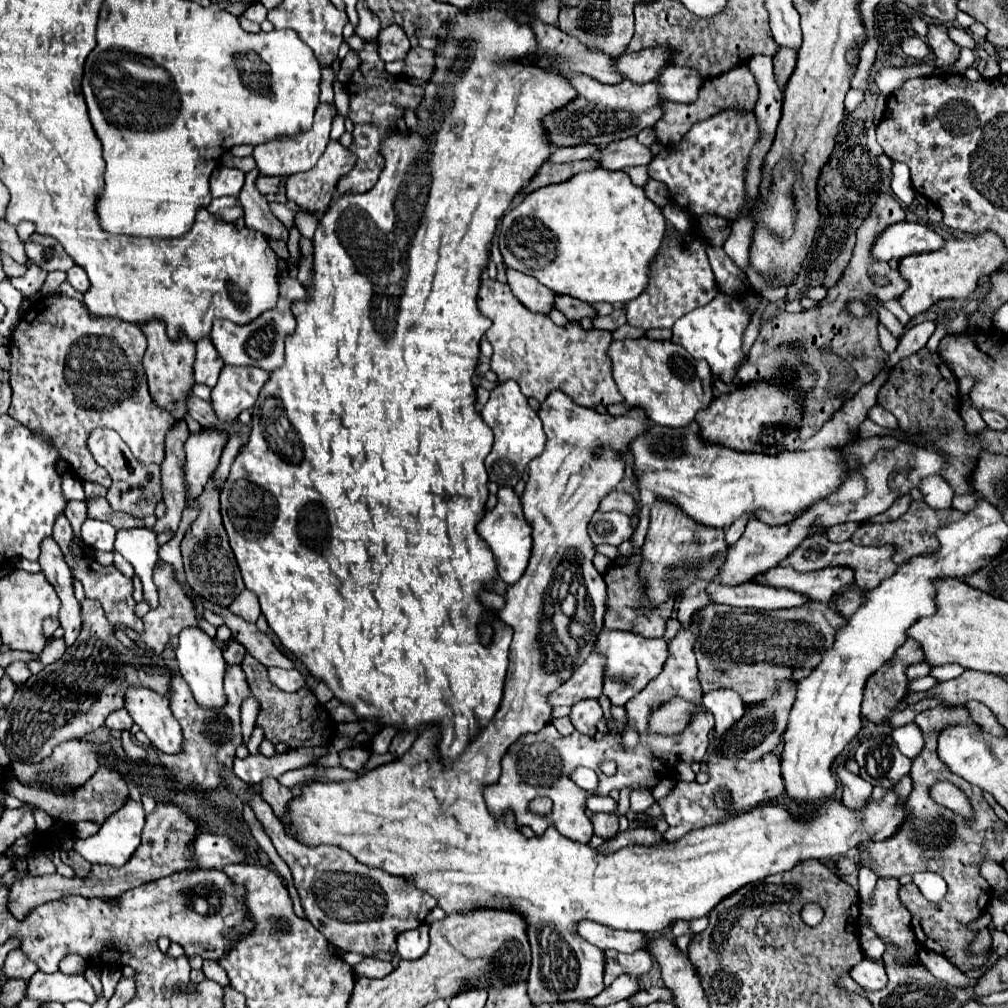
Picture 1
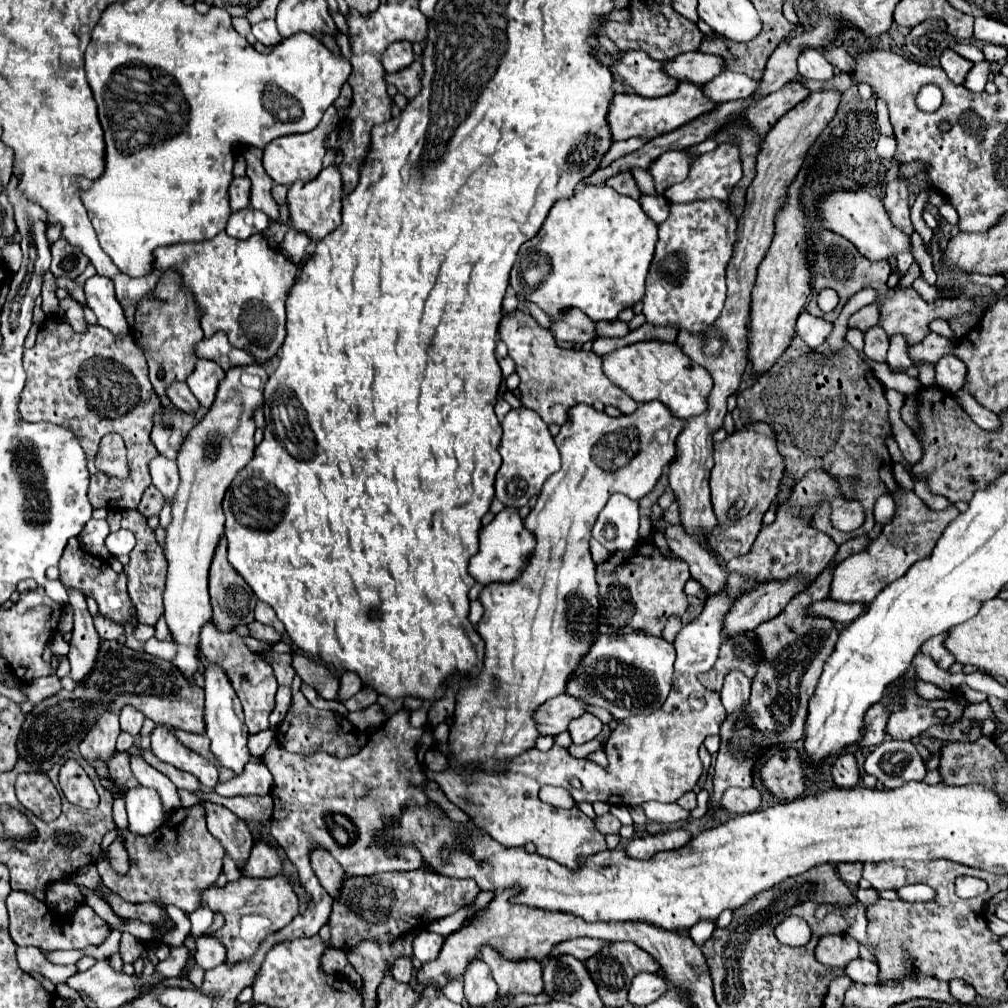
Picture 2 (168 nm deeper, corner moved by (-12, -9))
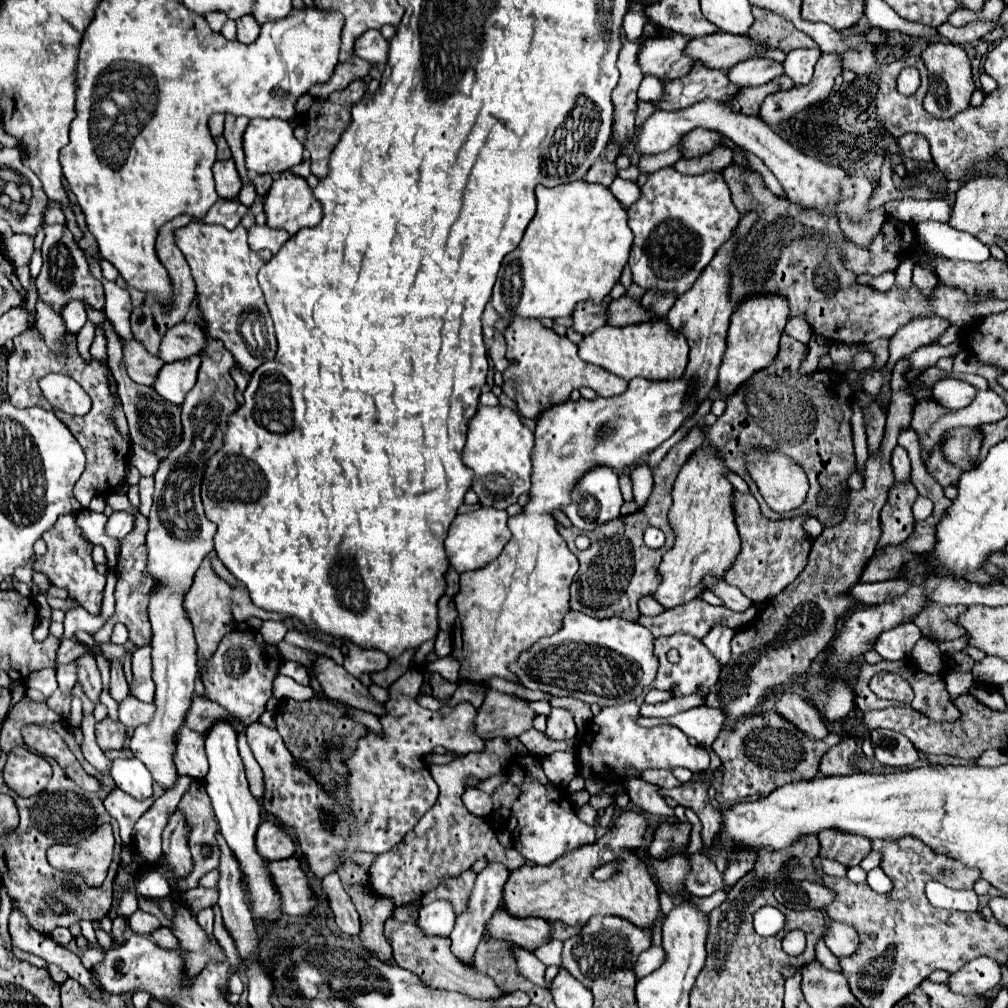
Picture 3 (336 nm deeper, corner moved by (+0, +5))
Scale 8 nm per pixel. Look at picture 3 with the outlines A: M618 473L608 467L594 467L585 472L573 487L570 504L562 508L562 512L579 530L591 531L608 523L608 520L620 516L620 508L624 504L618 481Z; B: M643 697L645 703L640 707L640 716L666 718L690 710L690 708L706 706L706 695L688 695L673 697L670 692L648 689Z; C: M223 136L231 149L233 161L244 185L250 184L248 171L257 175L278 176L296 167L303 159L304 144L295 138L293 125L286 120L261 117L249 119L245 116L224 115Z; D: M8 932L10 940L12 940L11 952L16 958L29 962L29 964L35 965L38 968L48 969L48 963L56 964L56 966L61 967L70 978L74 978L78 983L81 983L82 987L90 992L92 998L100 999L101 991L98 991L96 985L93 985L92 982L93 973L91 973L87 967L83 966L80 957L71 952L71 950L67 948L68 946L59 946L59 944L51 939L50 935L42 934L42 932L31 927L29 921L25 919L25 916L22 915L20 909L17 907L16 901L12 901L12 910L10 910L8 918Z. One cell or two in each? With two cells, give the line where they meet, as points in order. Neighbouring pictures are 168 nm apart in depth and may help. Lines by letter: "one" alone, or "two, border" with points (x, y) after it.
A: one
B: two, border (673, 697), (657, 703), (645, 703)
C: two, border (250, 119), (242, 133), (244, 165), (248, 170)
D: two, border (12, 944), (17, 945), (22, 950), (40, 956), (47, 963)

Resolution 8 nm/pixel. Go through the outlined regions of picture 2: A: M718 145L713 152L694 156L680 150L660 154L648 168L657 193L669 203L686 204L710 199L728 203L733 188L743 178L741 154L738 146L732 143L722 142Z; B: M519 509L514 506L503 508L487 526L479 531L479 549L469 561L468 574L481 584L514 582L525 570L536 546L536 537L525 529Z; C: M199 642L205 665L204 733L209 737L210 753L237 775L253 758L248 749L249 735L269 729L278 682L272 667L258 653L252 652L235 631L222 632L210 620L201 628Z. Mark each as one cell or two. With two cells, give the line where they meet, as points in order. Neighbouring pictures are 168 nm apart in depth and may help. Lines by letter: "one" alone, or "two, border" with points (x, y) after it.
A: two, border (693, 156), (686, 176), (682, 180), (669, 185), (662, 192), (662, 195)
B: one
C: two, border (205, 665), (210, 662), (217, 663), (224, 670), (240, 702), (243, 721), (250, 734)

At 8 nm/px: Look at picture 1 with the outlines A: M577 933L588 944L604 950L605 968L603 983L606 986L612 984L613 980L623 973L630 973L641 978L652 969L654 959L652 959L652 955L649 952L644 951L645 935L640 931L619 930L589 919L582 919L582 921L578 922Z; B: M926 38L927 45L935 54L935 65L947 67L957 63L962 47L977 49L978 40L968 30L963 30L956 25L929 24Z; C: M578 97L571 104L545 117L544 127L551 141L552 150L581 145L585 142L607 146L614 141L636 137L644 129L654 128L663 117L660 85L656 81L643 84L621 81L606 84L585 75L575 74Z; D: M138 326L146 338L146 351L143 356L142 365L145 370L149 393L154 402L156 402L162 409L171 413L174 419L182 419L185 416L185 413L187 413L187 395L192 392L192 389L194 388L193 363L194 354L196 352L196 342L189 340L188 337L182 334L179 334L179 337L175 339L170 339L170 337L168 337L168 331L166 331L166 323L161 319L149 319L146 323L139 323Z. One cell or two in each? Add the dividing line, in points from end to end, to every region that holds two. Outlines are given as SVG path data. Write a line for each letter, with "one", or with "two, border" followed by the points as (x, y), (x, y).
A: two, border (604, 950), (607, 948), (625, 952), (643, 950)
B: two, border (948, 25), (948, 36), (961, 47)
C: one
D: one

